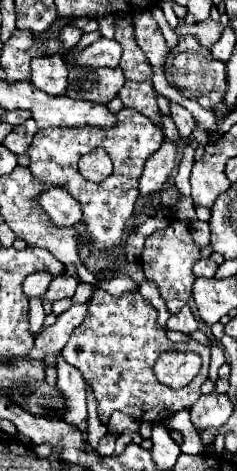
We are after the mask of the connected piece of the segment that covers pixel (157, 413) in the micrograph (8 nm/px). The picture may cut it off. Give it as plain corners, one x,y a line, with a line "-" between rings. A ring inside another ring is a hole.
94,290
88,316
70,334
66,346
62,348
62,358
80,370
86,384
92,388
98,402
98,418
106,422
114,410
126,412
140,422
164,422
172,414
192,406
200,398
200,386
208,378
210,348
198,342
188,342
188,348
202,356
202,370
186,390
172,390
156,380
152,366
160,352
176,350
176,344
166,340
166,332
156,322
154,306
144,300
138,292
126,292
122,296
110,296
104,290

